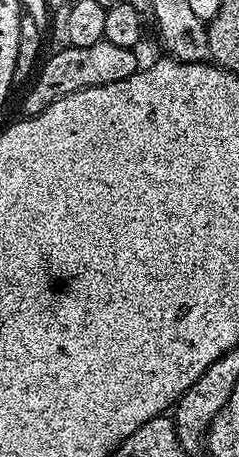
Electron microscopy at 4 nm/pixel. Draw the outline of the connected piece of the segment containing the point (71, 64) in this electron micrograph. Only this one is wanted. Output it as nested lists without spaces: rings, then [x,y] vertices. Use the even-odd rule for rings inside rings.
[[[103,40],[92,43],[92,47],[76,47],[70,44],[64,51],[50,53],[47,61],[45,58],[41,62],[29,86],[30,94],[22,101],[23,114],[26,117],[35,117],[37,113],[43,113],[48,106],[56,103],[56,99],[64,95],[72,95],[72,91],[100,87],[108,83],[120,83],[120,79],[128,79],[128,75],[137,73],[140,68],[138,55],[135,50],[128,47],[116,47],[116,43]]]

